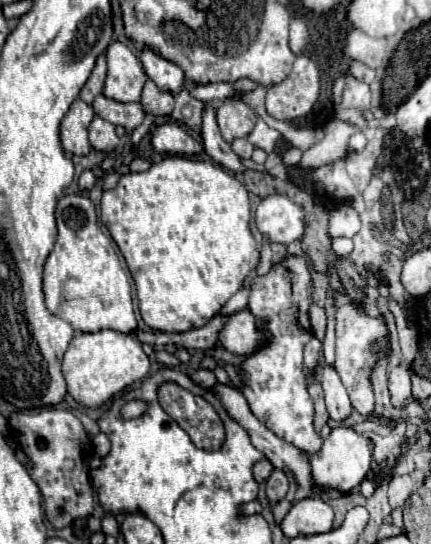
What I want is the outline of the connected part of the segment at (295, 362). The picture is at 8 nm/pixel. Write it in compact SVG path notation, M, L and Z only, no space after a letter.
M286 257L284 261L272 265L270 273L256 277L250 291L250 311L268 319L268 329L274 341L260 347L242 365L244 387L242 393L250 403L250 411L280 439L296 445L308 455L314 455L322 447L322 437L314 429L314 405L306 391L302 349L312 337L312 327L308 321L310 307L310 269L302 257Z

